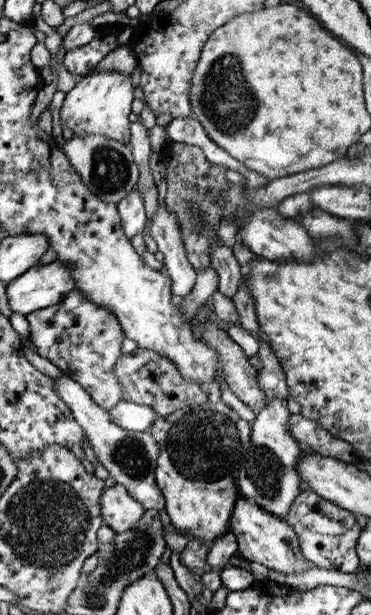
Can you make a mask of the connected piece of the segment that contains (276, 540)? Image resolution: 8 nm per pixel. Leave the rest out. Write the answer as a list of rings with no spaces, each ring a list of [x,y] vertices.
[[[246,499],[235,502],[235,510],[230,518],[230,530],[236,536],[238,544],[237,555],[248,562],[259,562],[270,570],[293,574],[305,572],[311,568],[311,562],[302,553],[301,541],[298,533],[288,521],[265,511],[261,507],[253,506]]]

